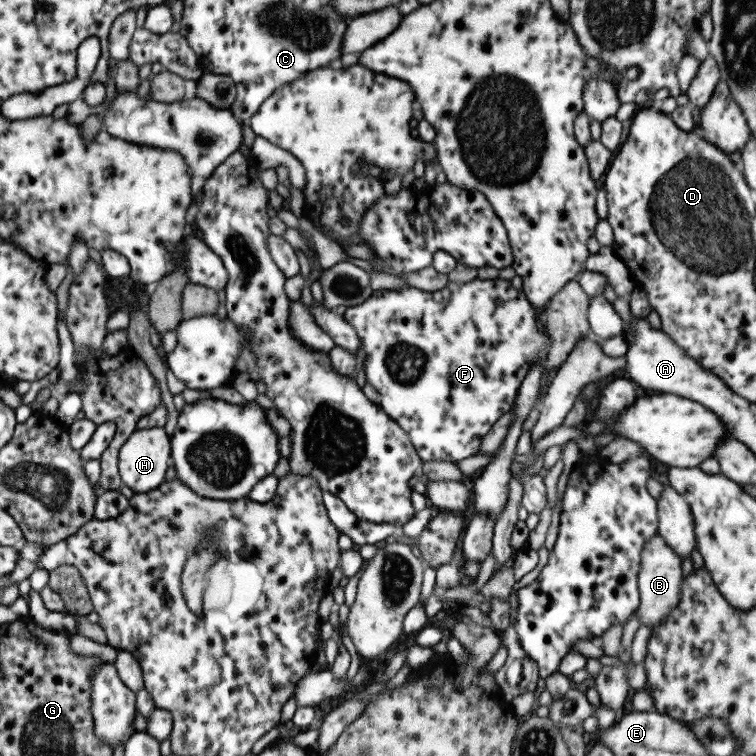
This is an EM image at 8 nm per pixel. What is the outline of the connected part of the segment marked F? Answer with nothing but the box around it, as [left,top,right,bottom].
[343,276,551,463]

